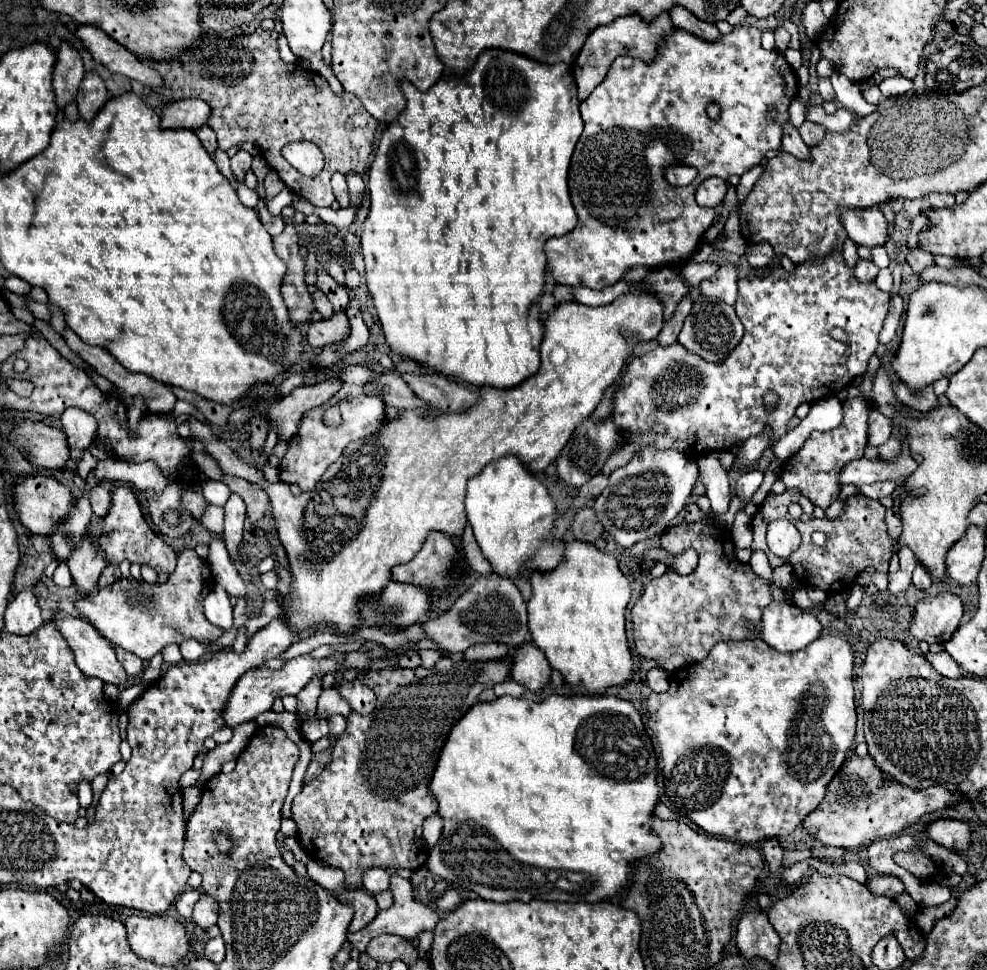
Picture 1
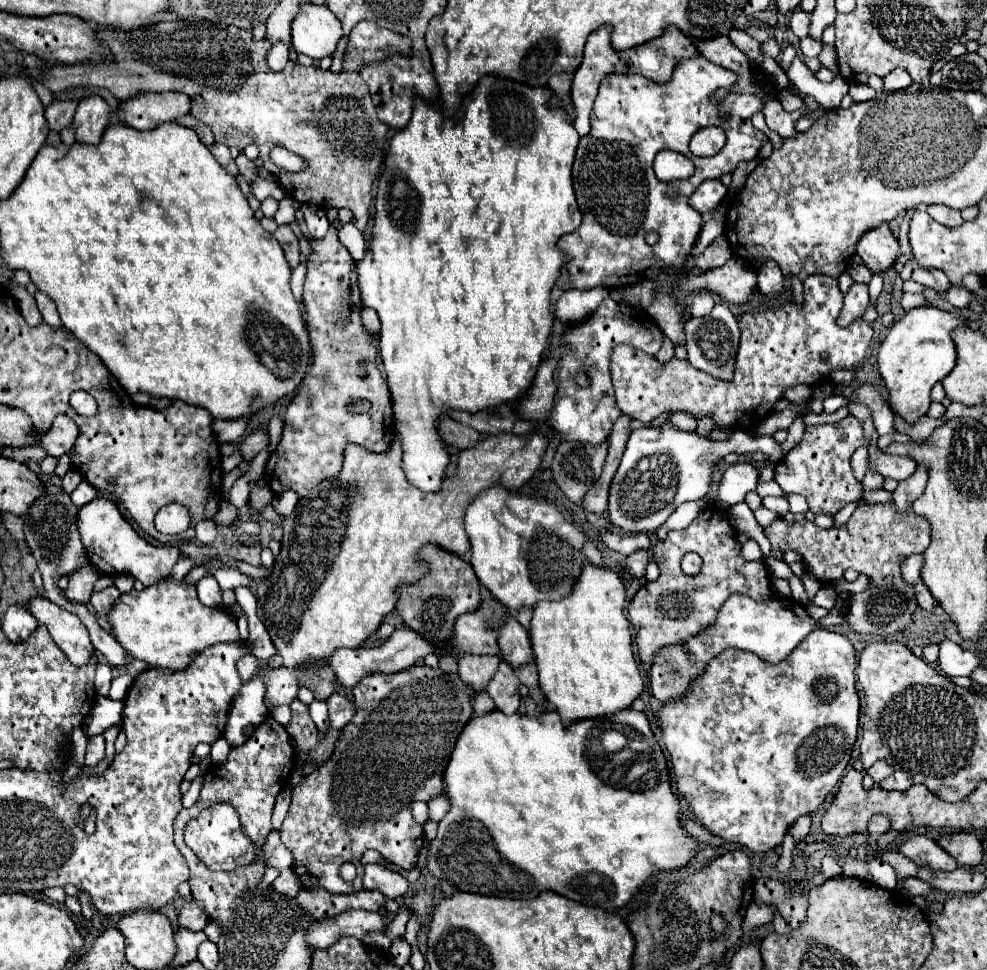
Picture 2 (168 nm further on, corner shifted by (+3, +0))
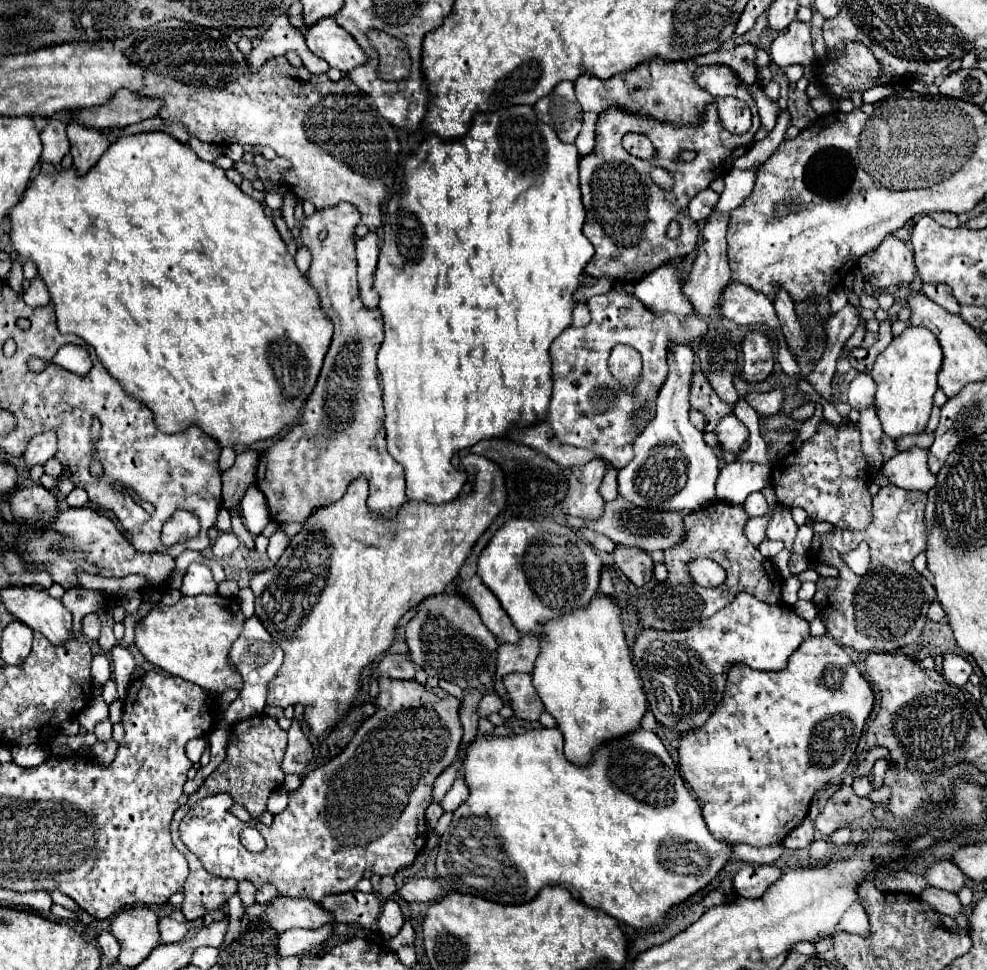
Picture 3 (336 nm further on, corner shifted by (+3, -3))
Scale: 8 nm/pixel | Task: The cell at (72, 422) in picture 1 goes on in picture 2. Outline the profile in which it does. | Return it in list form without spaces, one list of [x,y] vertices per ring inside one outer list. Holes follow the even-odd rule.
[[[58,415],[52,423],[52,427],[40,435],[40,447],[52,455],[52,457],[60,457],[64,453],[68,453],[74,445],[78,437],[78,427],[76,423],[68,417],[68,415]]]

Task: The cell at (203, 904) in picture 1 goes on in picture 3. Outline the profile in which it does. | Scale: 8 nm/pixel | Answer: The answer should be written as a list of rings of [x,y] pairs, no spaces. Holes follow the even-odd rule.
[[[176,908],[172,914],[160,918],[158,922],[158,928],[160,928],[160,934],[162,934],[162,942],[164,944],[172,944],[172,942],[178,942],[186,936],[186,932],[190,928],[196,928],[200,924],[200,920],[188,920],[184,916],[184,912],[180,908]]]

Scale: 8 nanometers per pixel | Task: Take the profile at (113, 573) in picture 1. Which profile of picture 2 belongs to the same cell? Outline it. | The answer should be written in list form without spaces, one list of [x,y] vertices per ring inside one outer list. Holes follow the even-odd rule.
[[[108,587],[108,589],[100,591],[100,593],[94,593],[92,599],[90,599],[90,603],[92,603],[96,615],[108,617],[108,613],[112,611],[112,605],[114,605],[118,599],[120,599],[120,591],[118,591],[116,587]]]

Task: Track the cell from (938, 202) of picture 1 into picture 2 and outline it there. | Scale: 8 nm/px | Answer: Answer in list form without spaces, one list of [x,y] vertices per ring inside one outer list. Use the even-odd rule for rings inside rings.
[[[928,205],[926,211],[928,211],[928,215],[932,215],[938,223],[942,223],[946,227],[956,227],[956,225],[964,223],[964,219],[960,217],[960,211],[954,211],[946,205]]]

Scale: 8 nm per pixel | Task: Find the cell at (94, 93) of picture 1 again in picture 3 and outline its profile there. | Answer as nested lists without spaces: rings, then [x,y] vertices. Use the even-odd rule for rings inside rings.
[[[68,124],[66,132],[70,140],[70,152],[74,158],[74,166],[78,168],[80,174],[88,172],[110,146],[102,130],[92,130],[82,124]]]

